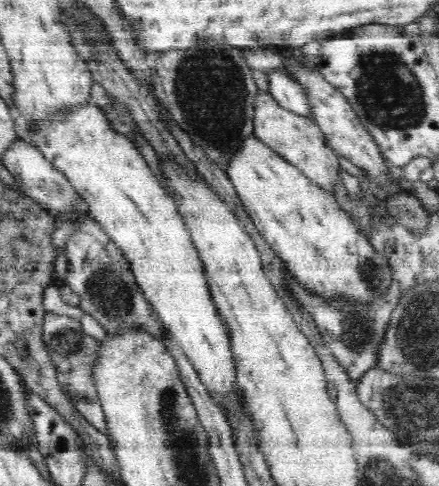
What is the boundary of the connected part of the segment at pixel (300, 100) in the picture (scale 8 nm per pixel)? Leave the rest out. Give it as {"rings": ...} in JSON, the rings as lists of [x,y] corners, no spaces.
{"rings":[[[273,73],[268,76],[271,83],[269,93],[282,108],[306,117],[312,115],[308,95],[304,93],[303,86],[286,73]]]}

